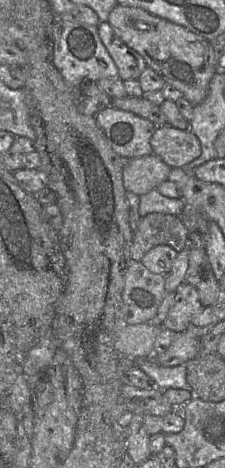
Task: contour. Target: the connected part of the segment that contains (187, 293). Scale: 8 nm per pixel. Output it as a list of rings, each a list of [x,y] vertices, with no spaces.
[[[184,282],[176,290],[174,303],[163,321],[162,328],[172,330],[176,334],[185,331],[202,307],[197,289]]]

